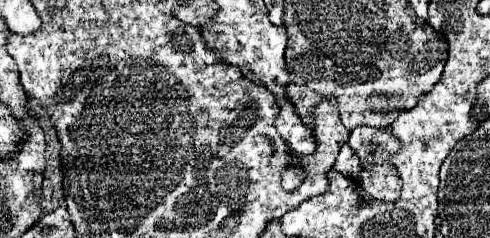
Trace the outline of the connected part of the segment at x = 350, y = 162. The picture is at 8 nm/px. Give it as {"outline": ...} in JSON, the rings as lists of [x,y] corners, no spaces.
{"outline":[[[345,143],[335,159],[335,165],[333,165],[335,171],[347,175],[347,177],[357,177],[359,175],[359,169],[361,169],[361,163],[355,155],[355,151],[349,147],[349,143]]]}

